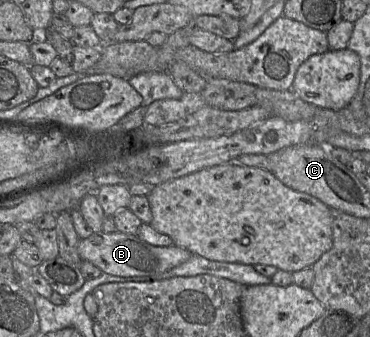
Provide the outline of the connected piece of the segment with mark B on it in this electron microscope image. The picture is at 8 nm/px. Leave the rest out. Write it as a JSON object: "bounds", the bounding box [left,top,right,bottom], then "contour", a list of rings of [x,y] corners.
{"bounds":[78,232,192,277],"contour":[[[96,232],[87,238],[79,239],[78,253],[82,261],[89,261],[103,272],[121,277],[148,276],[168,271],[185,261],[192,253],[174,244],[155,246],[142,240],[137,234]]]}

